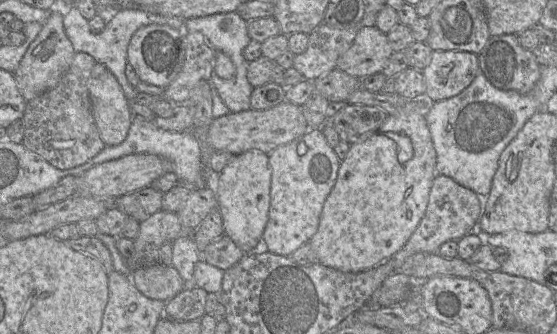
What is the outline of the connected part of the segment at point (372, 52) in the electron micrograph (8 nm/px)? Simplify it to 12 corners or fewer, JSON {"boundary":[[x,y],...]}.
{"boundary":[[360,26],[336,68],[356,78],[382,73],[385,33]]}

